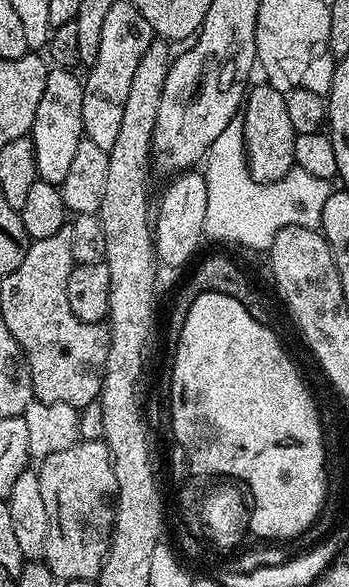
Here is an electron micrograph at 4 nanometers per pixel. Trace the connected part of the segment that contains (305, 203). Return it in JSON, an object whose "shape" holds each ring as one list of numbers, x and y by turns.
{"shape":[[241,115,234,116,228,126,212,142,204,157,204,175,208,182,208,215,204,217,206,236,255,248,265,253,272,246,276,234,288,226,318,228,322,223,324,202,332,191,331,181,304,174,298,167,291,168,284,178,271,184,261,184,250,177,246,165,246,147]]}

